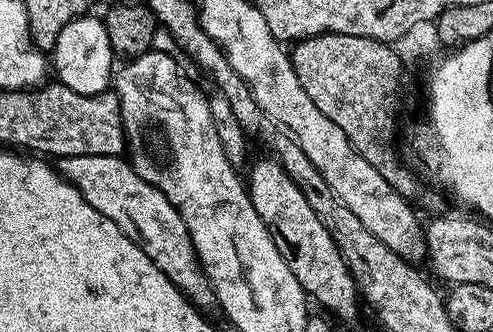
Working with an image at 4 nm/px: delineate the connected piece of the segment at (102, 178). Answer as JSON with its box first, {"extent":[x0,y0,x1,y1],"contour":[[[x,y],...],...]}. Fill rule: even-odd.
{"extent":[56,154,218,310],"contour":[[[100,154],[59,156],[56,167],[66,181],[80,190],[88,206],[100,210],[104,218],[116,222],[116,226],[120,226],[120,230],[128,238],[132,238],[132,242],[136,242],[140,250],[148,254],[148,258],[152,258],[154,265],[196,308],[207,310],[206,308],[213,309],[217,305],[218,299],[192,246],[184,218],[180,218],[176,206],[172,206],[172,202],[168,202],[168,198],[164,198],[164,194],[156,190],[152,182],[144,182],[144,178],[136,174],[129,159]]]}

